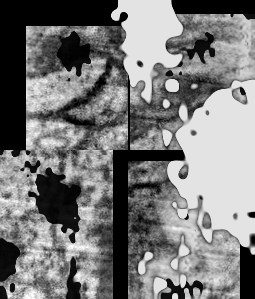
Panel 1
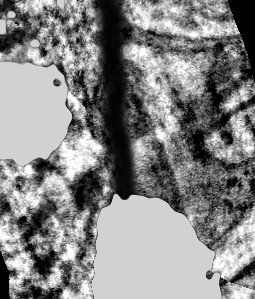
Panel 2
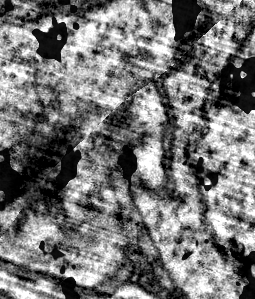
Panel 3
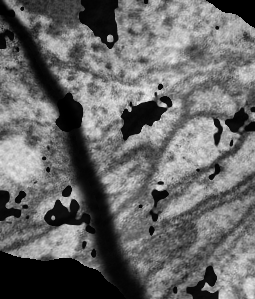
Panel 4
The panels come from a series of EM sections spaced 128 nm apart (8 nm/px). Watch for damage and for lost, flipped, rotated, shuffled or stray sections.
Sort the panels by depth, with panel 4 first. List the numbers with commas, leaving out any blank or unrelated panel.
4, 1, 2, 3

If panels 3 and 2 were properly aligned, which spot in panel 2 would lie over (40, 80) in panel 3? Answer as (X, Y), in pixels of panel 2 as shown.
(185, 99)

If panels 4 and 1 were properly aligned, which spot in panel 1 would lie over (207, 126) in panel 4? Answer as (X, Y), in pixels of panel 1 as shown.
(96, 86)

